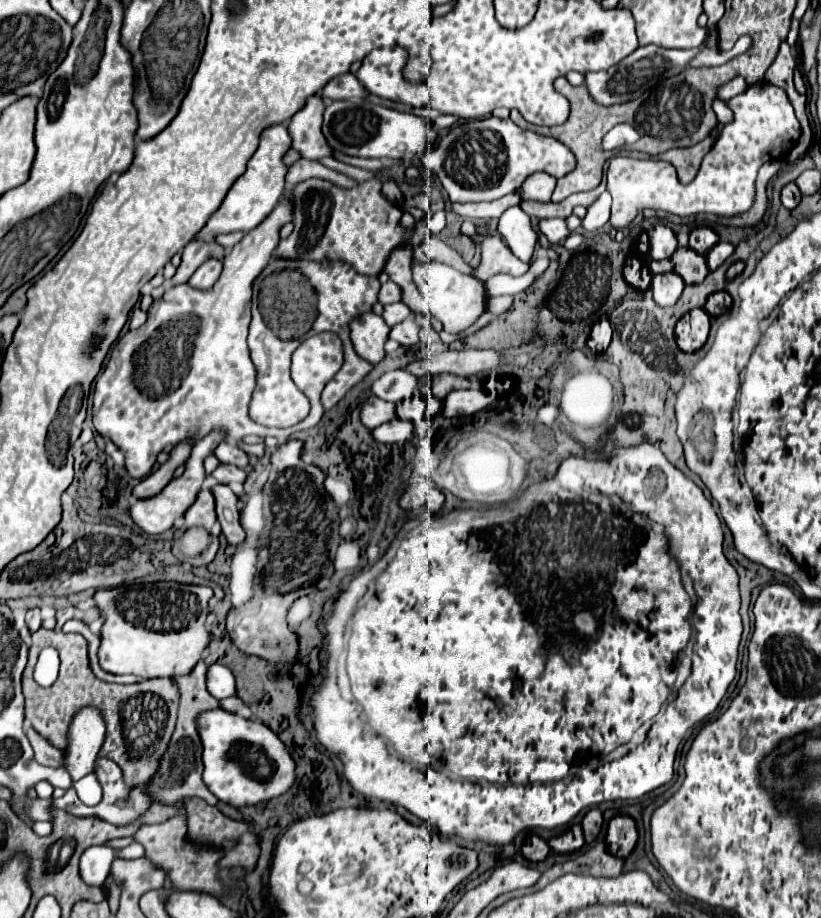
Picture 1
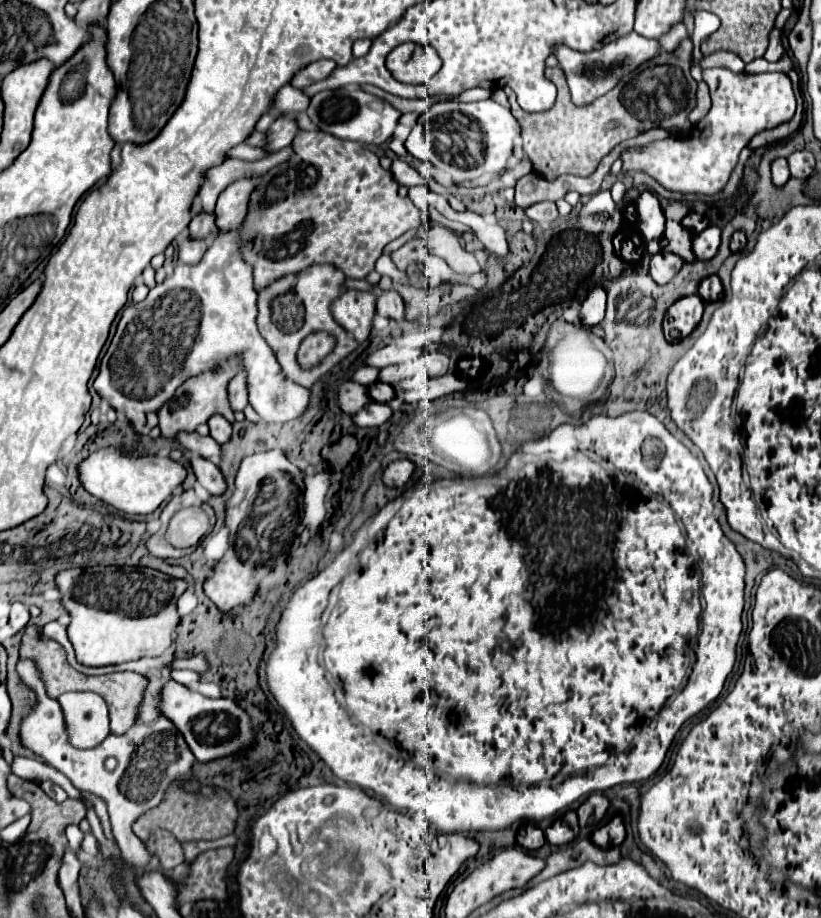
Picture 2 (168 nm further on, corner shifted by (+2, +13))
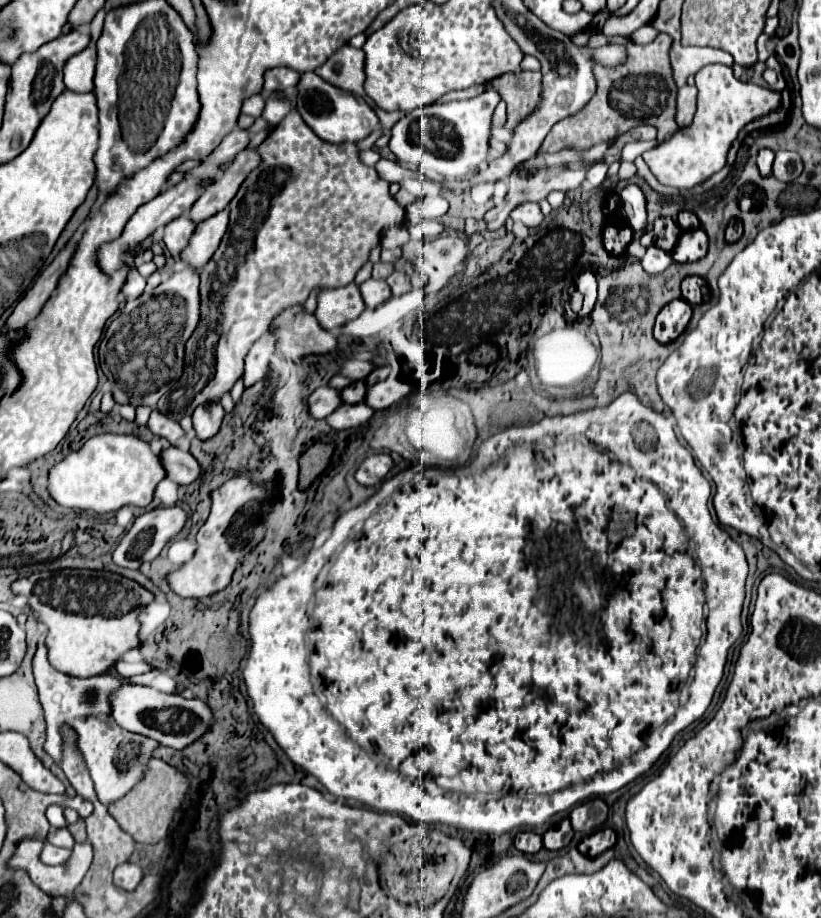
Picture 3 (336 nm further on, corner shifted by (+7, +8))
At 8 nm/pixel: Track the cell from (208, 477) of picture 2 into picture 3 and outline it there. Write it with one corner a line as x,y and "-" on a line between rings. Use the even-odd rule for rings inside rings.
169,446
159,452
159,460
165,468
165,476
177,484
191,484
199,478
199,464
187,450

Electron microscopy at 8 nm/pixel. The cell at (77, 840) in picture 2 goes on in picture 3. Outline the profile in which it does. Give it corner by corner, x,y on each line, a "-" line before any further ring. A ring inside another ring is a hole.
51,804
47,808
47,820
51,826
67,826
67,822
63,818
63,808
59,804

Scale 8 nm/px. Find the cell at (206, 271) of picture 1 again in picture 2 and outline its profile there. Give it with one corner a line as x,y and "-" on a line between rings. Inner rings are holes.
182,239
180,247
178,247
178,255
180,255
182,263
196,265
204,257
206,249
208,249
208,243
202,239

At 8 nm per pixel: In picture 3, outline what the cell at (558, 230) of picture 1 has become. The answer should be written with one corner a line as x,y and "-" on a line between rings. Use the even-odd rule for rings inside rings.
523,202
517,208
513,208
513,220
523,220
525,226
539,226
543,222
543,214
537,204

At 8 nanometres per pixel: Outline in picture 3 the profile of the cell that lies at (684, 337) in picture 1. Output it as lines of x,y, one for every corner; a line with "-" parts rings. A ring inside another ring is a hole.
685,300
669,302
657,316
655,322
655,338
661,344
673,342
685,330
687,322
691,320
691,306

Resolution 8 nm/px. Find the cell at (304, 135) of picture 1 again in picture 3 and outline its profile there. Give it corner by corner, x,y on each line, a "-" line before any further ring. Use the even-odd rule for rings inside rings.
243,150
241,154
237,154
237,158
227,166
227,170
221,174
221,178
217,176
215,182
203,190
199,200
193,204
189,218
195,222
203,222
209,216
225,210
229,206
233,194
237,194
241,182
247,178
247,174
259,162
261,162
261,158
257,158
255,150

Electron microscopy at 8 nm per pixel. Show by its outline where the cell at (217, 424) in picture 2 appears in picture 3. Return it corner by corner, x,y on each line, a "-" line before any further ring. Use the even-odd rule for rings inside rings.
209,402
205,406
197,406
193,410
193,428
199,440
207,440
219,432
223,420
223,406
219,402

